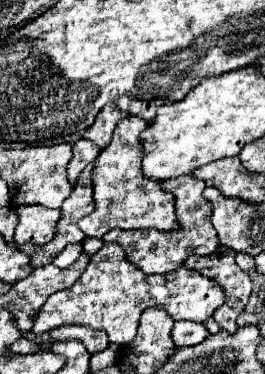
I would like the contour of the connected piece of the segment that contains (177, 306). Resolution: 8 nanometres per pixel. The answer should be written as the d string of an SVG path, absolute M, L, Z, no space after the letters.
M104 244L96 254L92 254L90 264L72 288L60 290L44 302L32 332L42 334L56 326L76 324L104 330L110 344L126 346L136 336L142 310L150 306L168 312L172 320L204 322L214 314L216 308L220 308L220 304L224 304L224 290L200 272L180 266L170 274L146 274L140 272L136 264L126 260L124 250L118 244Z

